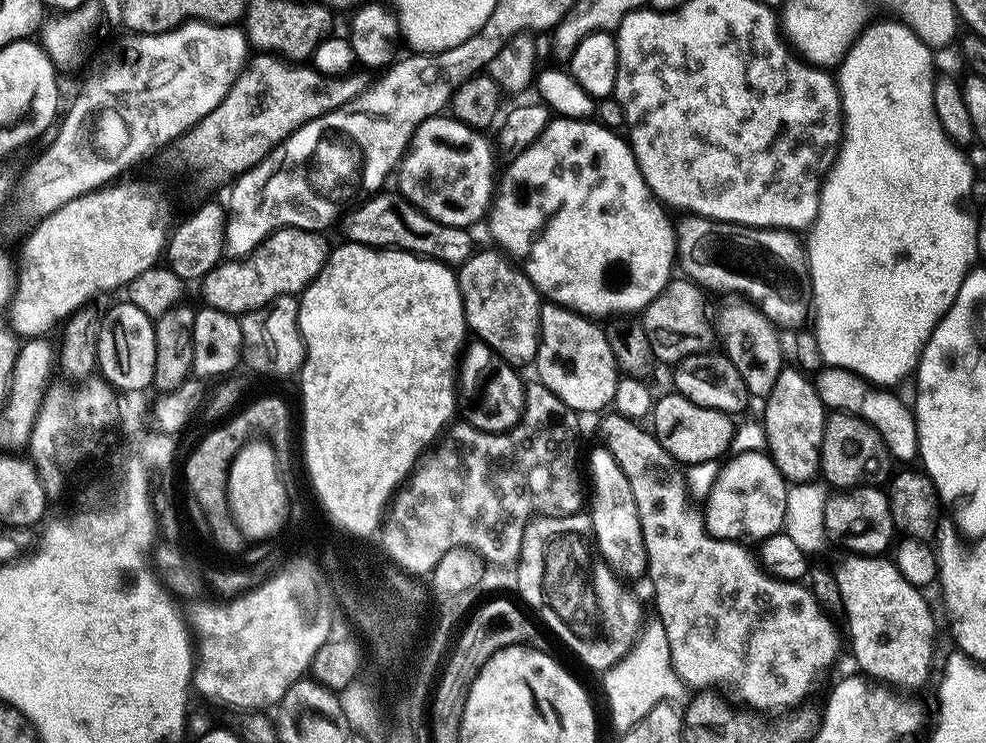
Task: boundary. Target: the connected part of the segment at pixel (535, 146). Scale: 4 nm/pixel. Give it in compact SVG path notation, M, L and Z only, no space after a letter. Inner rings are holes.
M592 118L587 120L551 119L539 139L533 142L525 152L517 152L511 157L512 165L505 172L503 169L502 179L499 181L498 191L495 193L494 203L490 209L492 236L497 240L495 243L509 257L518 261L519 267L528 275L530 282L541 297L545 301L560 304L563 308L571 308L573 312L579 312L581 316L589 318L601 318L600 316L612 318L617 314L636 314L647 308L648 303L658 298L661 290L668 285L669 280L673 279L672 264L674 268L678 260L676 255L678 232L674 224L672 226L668 221L667 214L669 213L665 205L661 204L646 186L627 139L623 135L615 135L618 134L613 129L603 126Z

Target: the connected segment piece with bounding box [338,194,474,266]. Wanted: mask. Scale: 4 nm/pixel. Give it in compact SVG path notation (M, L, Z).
M373 194L343 213L338 226L344 231L345 241L365 244L367 248L398 248L401 252L412 252L416 256L439 260L449 266L459 266L470 259L474 245L471 236L473 233L469 229L446 226L430 218L425 212L418 211L399 194L384 195Z

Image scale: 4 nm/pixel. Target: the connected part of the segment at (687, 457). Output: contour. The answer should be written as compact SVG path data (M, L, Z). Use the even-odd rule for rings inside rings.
M669 391L669 396L664 396L655 401L650 415L650 431L656 437L662 449L673 457L677 464L689 466L711 460L719 461L720 455L734 444L733 417L726 412L710 410L706 406L698 406L690 402L679 392Z

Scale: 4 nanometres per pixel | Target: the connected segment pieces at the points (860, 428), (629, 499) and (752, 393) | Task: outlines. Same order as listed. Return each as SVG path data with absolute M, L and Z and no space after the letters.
M832 412L824 422L820 447L819 475L832 490L853 490L887 485L893 475L894 457L884 440L864 419L854 412Z
M598 446L590 454L588 464L592 476L593 496L590 496L588 515L592 519L592 538L600 555L613 569L628 576L641 576L647 573L648 559L642 542L641 520L638 518L637 504L633 490L626 480L617 461L604 446Z
M739 303L718 309L716 316L714 312L714 336L717 341L720 339L719 347L723 355L727 356L730 362L734 362L734 370L738 370L738 374L742 376L749 397L766 398L770 390L774 390L774 382L785 363L784 356L780 353L781 333L777 325L767 320L755 304Z

